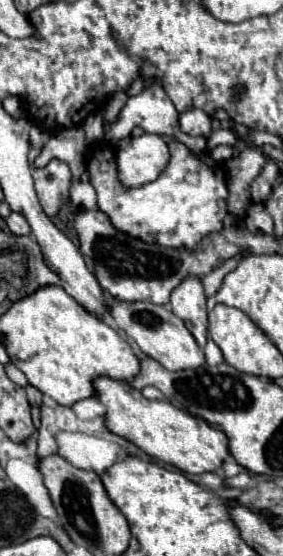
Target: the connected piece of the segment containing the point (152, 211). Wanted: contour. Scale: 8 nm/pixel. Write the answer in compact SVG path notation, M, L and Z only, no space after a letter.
M177 140L170 141L168 148L169 164L155 182L149 182L139 188L125 188L117 178L117 164L115 164L113 150L107 144L97 144L91 148L89 160L87 160L87 168L91 172L91 184L99 196L99 208L105 214L109 214L109 218L111 218L113 226L117 226L117 230L121 230L125 234L133 234L135 238L141 238L143 242L155 242L155 244L167 246L167 248L195 248L205 236L223 230L223 220L227 216L227 198L229 198L225 168L221 164L217 164L215 160L211 160L211 156L209 156L209 164L207 164L203 156L191 154L191 150Z

